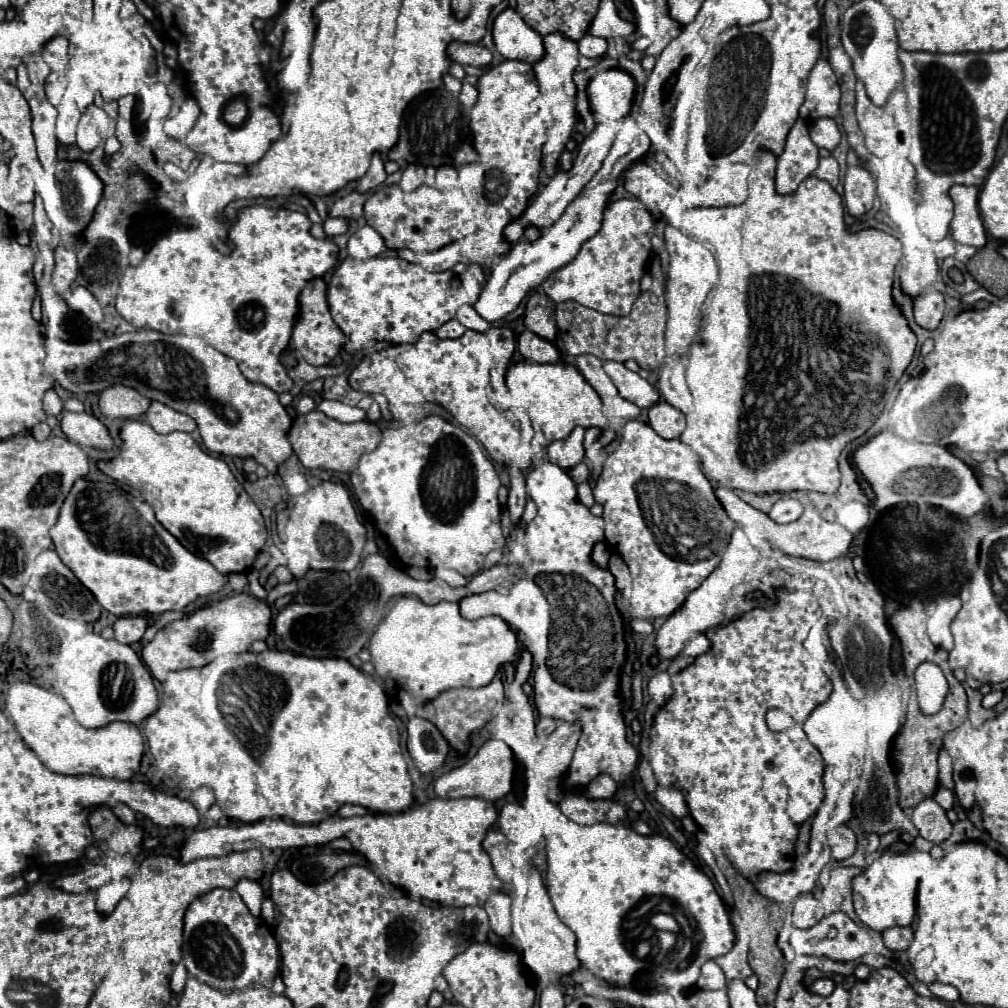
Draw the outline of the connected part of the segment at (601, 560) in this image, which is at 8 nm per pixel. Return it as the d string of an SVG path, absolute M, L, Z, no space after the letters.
M599 542L599 544L595 544L595 546L593 546L591 558L593 558L593 562L595 562L595 564L599 564L599 566L607 568L609 556L611 556L611 552L609 552L609 546L607 546L605 542Z

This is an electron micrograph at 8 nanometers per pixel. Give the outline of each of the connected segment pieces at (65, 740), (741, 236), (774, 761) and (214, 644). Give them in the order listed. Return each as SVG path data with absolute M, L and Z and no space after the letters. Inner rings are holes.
M15 682L7 692L5 712L13 720L25 744L39 756L39 760L59 774L93 774L117 780L129 780L139 772L143 756L143 736L131 722L111 722L103 728L83 728L67 706L65 698L39 688L31 682Z
M761 152L759 162L749 176L749 198L741 202L731 202L729 206L715 206L715 202L699 202L703 198L703 186L681 186L675 192L675 228L691 236L697 242L703 242L715 256L719 264L719 284L711 290L709 304L705 306L705 320L699 330L699 344L693 344L687 354L687 386L693 394L693 412L687 414L687 428L681 434L681 442L689 444L701 458L701 468L709 480L721 482L721 486L737 488L745 492L789 492L789 490L813 490L823 494L835 494L839 488L839 468L837 458L845 444L859 438L873 420L883 410L883 392L887 384L887 372L903 372L917 346L917 338L913 330L907 326L907 320L901 316L897 306L893 306L893 274L895 266L901 258L901 242L881 230L867 228L861 232L847 232L843 222L843 202L841 196L829 186L825 180L811 176L809 180L801 182L797 192L789 196L781 196L775 192L773 172L775 172L775 156L771 152ZM813 380L825 380L825 388L813 388ZM811 418L815 424L803 428L803 420Z
M777 588L777 602L773 608L763 608L757 606L749 612L745 612L741 618L731 620L725 626L717 626L705 632L705 636L711 642L711 648L705 654L699 654L695 658L693 664L689 664L687 668L679 670L677 674L671 676L673 682L673 696L661 706L661 710L657 712L653 726L651 726L651 766L653 772L657 776L657 782L665 788L679 788L685 792L685 798L689 802L691 810L703 810L707 814L713 814L719 818L719 822L727 828L727 836L723 836L723 846L725 846L725 854L729 856L729 860L751 880L755 880L755 876L763 870L771 870L771 872L787 872L793 868L793 860L795 860L795 838L799 832L799 826L815 814L815 810L821 806L823 802L823 758L819 754L819 750L807 740L801 722L813 712L815 706L819 706L821 702L825 702L831 694L831 682L827 678L827 674L823 672L821 664L817 660L813 660L807 650L803 648L803 642L813 626L813 622L817 622L821 618L821 608L817 604L817 600L813 598L813 594L809 592L801 592L801 590L787 590L787 588ZM777 708L787 712L793 718L793 726L789 726L783 732L773 732L767 728L765 724L765 712Z
M231 594L211 606L199 608L191 616L181 620L173 620L163 630L157 632L153 640L149 640L143 648L143 662L151 670L151 674L165 682L167 674L173 670L185 668L201 668L217 656L223 654L241 654L249 652L255 640L267 640L271 632L271 608L267 602L247 594Z

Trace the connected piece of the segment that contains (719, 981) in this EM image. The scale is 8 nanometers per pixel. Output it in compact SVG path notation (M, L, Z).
M707 960L701 966L701 976L699 976L699 982L697 984L701 988L725 988L727 980L725 980L723 970L713 960Z

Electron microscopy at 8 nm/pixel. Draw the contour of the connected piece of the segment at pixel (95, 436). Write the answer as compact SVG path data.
M63 412L59 416L59 426L61 426L61 432L75 444L91 446L99 450L109 450L113 446L113 438L109 436L107 428L93 414Z

